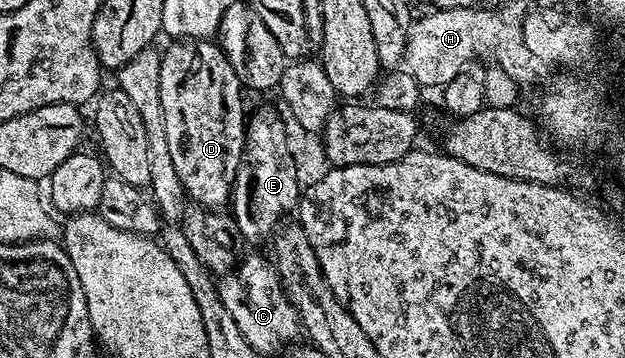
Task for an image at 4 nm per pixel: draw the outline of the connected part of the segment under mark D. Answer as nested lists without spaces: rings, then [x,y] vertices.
[[[201,38],[175,40],[171,44],[161,54],[161,108],[165,112],[165,140],[169,140],[169,156],[173,156],[173,168],[177,168],[177,176],[188,195],[191,193],[193,197],[208,202],[208,207],[223,208],[228,205],[243,155],[245,90],[219,44]]]

